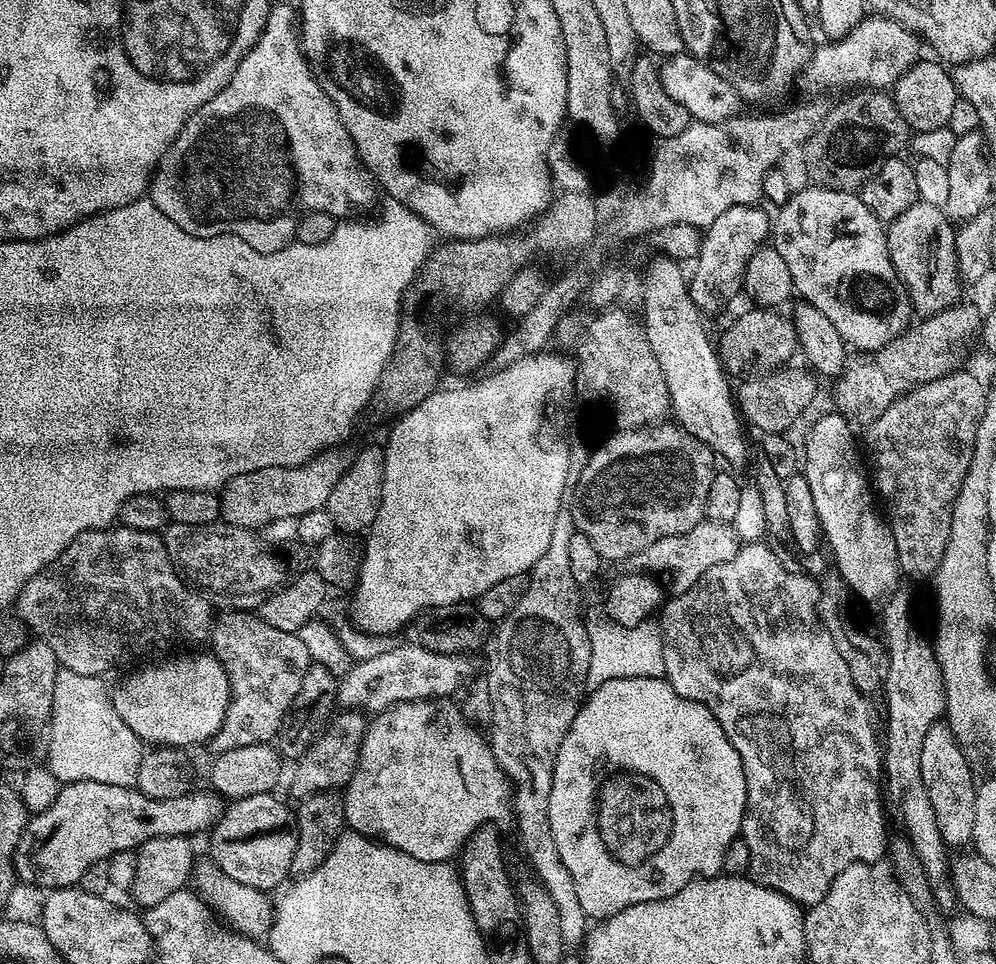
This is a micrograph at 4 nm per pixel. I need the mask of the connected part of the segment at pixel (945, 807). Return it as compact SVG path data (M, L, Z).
M937 722L926 730L926 739L920 751L922 786L926 786L926 798L934 808L934 822L942 834L945 845L968 844L974 834L974 806L976 805L977 781L972 781L972 768L966 754L956 741L955 733L947 723Z

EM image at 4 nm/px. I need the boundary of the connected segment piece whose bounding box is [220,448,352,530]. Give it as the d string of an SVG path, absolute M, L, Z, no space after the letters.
M335 448L297 467L264 467L229 480L220 494L221 519L236 528L263 529L275 519L298 518L328 505L331 491L351 464L351 453Z

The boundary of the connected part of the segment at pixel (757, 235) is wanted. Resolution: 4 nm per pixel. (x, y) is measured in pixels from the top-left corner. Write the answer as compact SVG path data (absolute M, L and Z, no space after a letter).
M739 204L714 222L703 233L700 241L700 254L695 261L696 273L691 273L688 289L701 313L709 314L724 296L732 296L740 292L744 283L744 271L753 254L761 251L760 244L769 239L770 216L756 204Z

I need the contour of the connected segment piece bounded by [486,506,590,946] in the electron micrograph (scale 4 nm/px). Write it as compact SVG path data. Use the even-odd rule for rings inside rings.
M561 506L558 518L554 518L554 534L550 534L550 546L546 546L546 554L538 558L538 562L528 573L526 594L522 594L522 602L510 610L505 620L499 621L494 632L496 653L488 664L488 692L486 699L492 711L492 736L490 743L496 765L510 781L510 812L516 816L516 832L520 835L520 844L532 863L531 871L542 886L546 886L546 894L554 898L554 906L558 906L558 922L562 925L562 938L565 945L579 945L590 928L590 918L578 906L578 892L574 890L574 880L566 870L558 848L554 846L554 838L550 830L550 786L552 771L558 750L570 730L576 717L576 709L582 703L582 692L586 677L590 670L590 642L584 629L585 617L580 617L581 585L576 584L574 574L570 571L570 538L574 533L572 527L572 509Z

